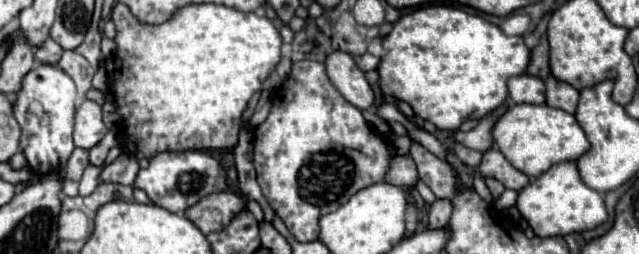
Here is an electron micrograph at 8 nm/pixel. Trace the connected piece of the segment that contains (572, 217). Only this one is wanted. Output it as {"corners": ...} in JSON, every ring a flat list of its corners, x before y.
{"corners":[[575,161,557,163,543,175,535,177,525,189,519,191,517,209,533,227,537,237,555,237,555,235,567,235,573,231,595,229,597,225,605,223,609,217,603,195,589,189,581,181]]}

